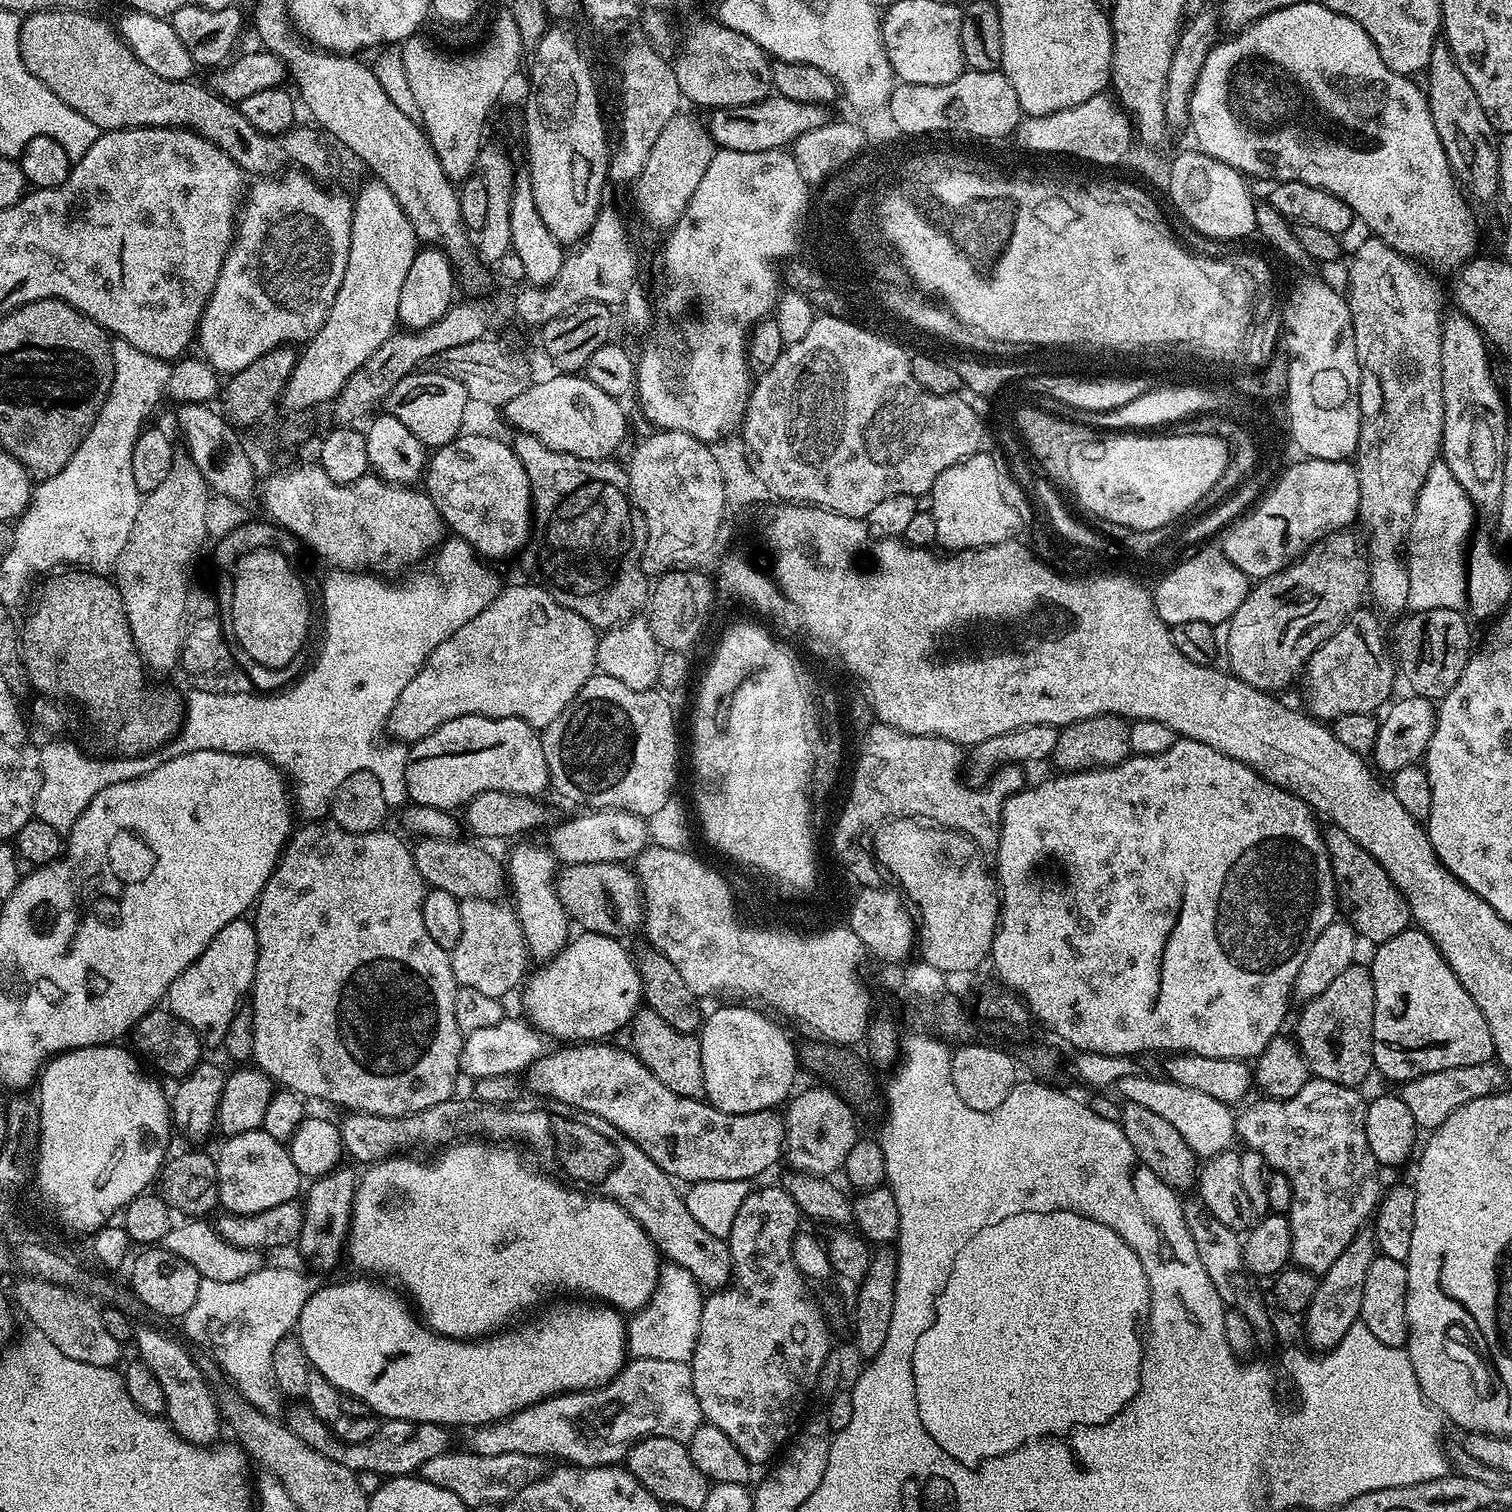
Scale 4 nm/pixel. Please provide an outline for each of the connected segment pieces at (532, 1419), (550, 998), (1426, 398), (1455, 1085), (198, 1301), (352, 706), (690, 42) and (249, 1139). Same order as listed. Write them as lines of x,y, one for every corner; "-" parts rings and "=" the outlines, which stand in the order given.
632,1358
625,1363
618,1375
608,1384
601,1388
590,1388
586,1392
565,1392
558,1396
549,1396
547,1400
540,1400
537,1404
531,1404
514,1415
506,1417
504,1420
495,1420
492,1424
482,1424
471,1429
472,1437
469,1438
467,1447
478,1454
526,1454
527,1456
542,1456
551,1458
557,1456
557,1461
567,1462
577,1468
597,1468
603,1464
613,1466
619,1465
627,1457
629,1448
637,1444
639,1440
644,1440
647,1436
665,1436
674,1438
681,1442
687,1442
700,1428
702,1417
698,1398
694,1394
694,1382
692,1381
692,1365
688,1362
662,1362
662,1358
642,1358
641,1360
=
581,931
579,935
573,935
568,945
553,960
537,967
540,969
527,977
522,988
523,1015
527,1023
537,1032
544,1033
545,1037
552,1039
553,1036
556,1040
564,1040
560,1042
600,1042
605,1038
612,1038
608,1036
614,1035
619,1028
627,1029
631,1025
632,1017
636,1015
644,999
643,980
637,961
634,958
632,961
631,954
620,945
623,943
617,937
586,931
=
1375,238
1362,242
1358,250
1351,257
1348,264
1348,292
1346,299
1348,309
1352,315
1354,326
1354,346
1358,354
1358,366
1360,367
1360,433
1354,453
1354,463
1358,474
1358,486
1360,487
1360,510
1358,513
1359,523
1372,528
1372,545
1367,545
1366,555
1368,561
1368,592
1370,600
1377,604
1375,607
1381,613
1400,612
1408,608
1408,595
1410,594
1410,578
1408,566
1402,555
1402,530
1406,530
1412,524
1416,499
1422,490
1422,482
1426,482
1426,474
1430,474
1430,466
1438,462
1441,455
1440,443
1444,437
1444,399
1442,398
1442,338
1440,337
1440,325
1442,323
1442,311
1436,301
1436,284
1427,276
1429,273
1417,261
1409,256
1402,255
1398,250
1386,246
1386,242
=
1496,1062
1478,1066
1458,1066
1403,1081
1399,1085
1398,1095
1402,1098
1402,1102
1406,1102
1406,1106
1410,1106
1410,1114
1414,1114
1417,1129
1431,1130
1446,1122
1446,1118
1450,1118
1450,1114
1454,1114
1458,1106
1466,1106
1466,1102
1474,1102
1474,1098
1505,1091
1504,1079
1506,1073
=
266,1264
238,1282
201,1280
194,1304
180,1322
187,1338
207,1350
234,1381
241,1399
273,1418
279,1417
284,1408
284,1396
274,1378
273,1352
278,1342
297,1327
305,1300
322,1287
317,1273
305,1273
=
448,538
435,549
431,559
416,570
421,572
414,573
401,584
391,584
388,581
391,579
367,572
329,571
329,576
322,583
324,645
307,671
291,686
275,694
189,691
184,702
184,726
170,745
171,755
181,756
183,752
194,750
218,750
264,756
290,781
295,811
299,815
301,812
308,822
327,817
338,786
342,786
350,774
359,772
370,771
376,775
378,782
382,782
389,805
407,805
408,748
403,743
384,740
388,719
402,690
406,690
410,678
424,668
433,650
496,600
502,581
492,568
495,567
477,556
467,542
=
719,22
705,28
692,28
684,36
684,45
674,59
678,90
685,101
701,104
707,110
756,104
773,91
772,64
767,52
761,50
746,34
738,34
=
260,1128
242,1134
234,1134
223,1141
220,1153
215,1153
218,1174
219,1207
234,1216
249,1216
270,1206
282,1206
282,1202
297,1199
302,1192
302,1177
294,1158
281,1141
270,1138

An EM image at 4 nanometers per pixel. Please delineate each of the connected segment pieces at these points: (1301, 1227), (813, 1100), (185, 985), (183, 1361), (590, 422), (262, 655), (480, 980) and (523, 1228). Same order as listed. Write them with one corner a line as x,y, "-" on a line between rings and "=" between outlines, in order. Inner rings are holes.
1310,1078
1306,1086
1302,1086
1298,1093
1294,1094
1292,1098
1284,1100
1269,1100
1267,1098
1260,1098
1260,1101
1250,1105
1241,1113
1238,1112
1235,1117
1235,1135
1237,1139
1242,1140
1248,1147
1252,1148
1256,1153
1260,1154
1266,1161
1264,1161
1273,1171
1282,1172
1286,1174
1286,1178
1290,1179
1291,1202
1290,1210
1286,1213
1288,1217
1288,1224
1290,1226
1290,1242
1291,1242
1291,1261
1297,1266
1306,1269
1308,1272
1315,1272
1322,1274
1330,1266
1334,1266
1334,1260
1346,1250
1346,1246
1355,1238
1365,1224
1367,1218
1373,1215
1375,1207
1379,1204
1379,1198
1382,1194
1382,1187
1380,1188
1380,1165
1374,1158
1374,1154
1370,1151
1370,1144
1366,1139
1365,1130
1365,1110
1367,1103
1365,1097
1361,1097
1356,1088
1344,1087
1340,1083
1326,1082
1325,1079
=
808,1088
799,1092
787,1101
788,1112
783,1113
783,1159
786,1164
788,1160
793,1173
831,1177
831,1172
839,1173
843,1169
846,1154
850,1154
850,1146
858,1139
856,1120
852,1117
853,1105
839,1091
831,1092
828,1088
=
248,918
231,920
214,934
200,957
174,978
166,997
167,1010
192,1027
205,1045
219,1045
226,1034
226,1026
230,1026
230,1018
234,1018
237,1008
252,991
257,962
255,923
=
137,1327
134,1332
135,1344
135,1355
146,1366
150,1366
150,1370
154,1370
154,1378
158,1378
162,1385
162,1394
166,1394
164,1416
177,1436
188,1444
211,1445
222,1429
222,1417
217,1397
214,1392
212,1396
212,1388
204,1381
191,1354
174,1337
164,1332
155,1332
152,1328
=
552,374
549,380
540,380
537,379
535,382
529,384
526,390
522,390
522,394
518,394
518,398
510,398
508,404
503,405
502,413
513,424
517,429
517,433
533,436
542,442
542,446
546,446
550,450
558,450
559,452
565,452
570,454
574,458
586,458
587,460
606,460
609,459
613,454
612,451
619,446
620,443
624,440
624,412
620,409
621,401
617,397
606,394
606,390
598,390
598,386
594,386
594,382
590,382
587,376
583,374
=
275,548
254,550
238,562
234,573
230,632
236,635
235,643
239,648
267,668
286,668
305,651
308,627
314,620
308,605
308,588
288,560
291,559
=
461,900
460,909
461,937
458,946
450,950
457,985
497,998
504,998
511,988
519,989
529,971
530,957
515,907
511,903
500,905
496,900
=
468,1138
465,1144
449,1143
443,1150
437,1151
440,1153
433,1160
428,1160
425,1164
415,1160
412,1154
397,1154
363,1169
356,1185
356,1197
352,1203
352,1227
348,1230
346,1241
347,1259
348,1256
352,1259
353,1266
360,1271
357,1273
371,1274
391,1282
414,1305
425,1328
455,1340
475,1340
495,1334
505,1326
511,1325
515,1316
522,1315
527,1308
542,1303
547,1296
552,1296
555,1292
581,1292
584,1295
581,1297
595,1298
621,1314
632,1314
648,1305
656,1284
660,1281
662,1256
656,1250
656,1243
648,1236
648,1231
626,1209
604,1196
585,1194
567,1183
559,1184
556,1180
547,1180
546,1177
539,1176
520,1157
516,1148
503,1148
500,1145
503,1143
500,1142
483,1144
480,1140
483,1139

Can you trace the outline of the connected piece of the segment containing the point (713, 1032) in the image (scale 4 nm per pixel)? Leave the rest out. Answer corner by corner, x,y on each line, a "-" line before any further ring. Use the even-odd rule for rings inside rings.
716,1008
712,1013
703,1017
702,1023
698,1029
698,1039
701,1050
702,1064
702,1082
704,1083
704,1093
707,1103
712,1104
718,1110
722,1110
726,1114
750,1114
751,1112
767,1112
775,1109
777,1106
783,1105
785,1101
793,1095
794,1087
792,1083
796,1080
796,1064
798,1068
798,1048
792,1045
792,1040
771,1020
768,1016
763,1016
756,1008

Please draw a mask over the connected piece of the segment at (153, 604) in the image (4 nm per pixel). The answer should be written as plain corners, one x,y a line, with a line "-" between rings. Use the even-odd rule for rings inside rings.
186,454
173,455
170,474
158,490
141,499
138,518
130,538
115,565
114,583
122,594
132,637
145,665
156,672
168,672
180,663
182,612
186,605
190,561
204,535
205,505
210,489
198,466

